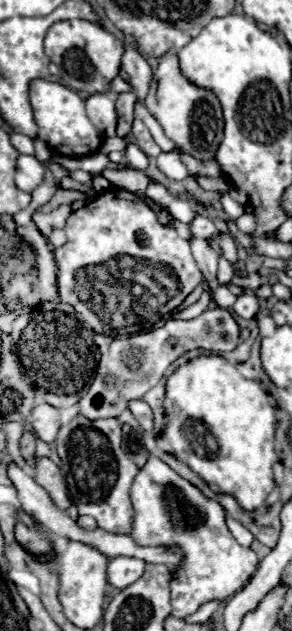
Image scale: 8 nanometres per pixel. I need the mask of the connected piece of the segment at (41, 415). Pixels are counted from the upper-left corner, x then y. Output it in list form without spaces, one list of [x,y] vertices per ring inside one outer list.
[[[42,403],[32,409],[28,421],[42,441],[52,443],[60,429],[60,411],[48,403]]]

